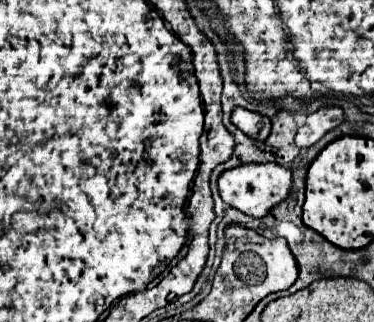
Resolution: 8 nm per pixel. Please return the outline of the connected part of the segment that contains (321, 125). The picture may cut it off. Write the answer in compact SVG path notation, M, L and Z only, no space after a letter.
M322 107L316 113L308 115L308 121L304 127L296 133L296 145L300 149L312 147L316 141L320 141L328 131L336 129L344 121L344 111L340 107Z

